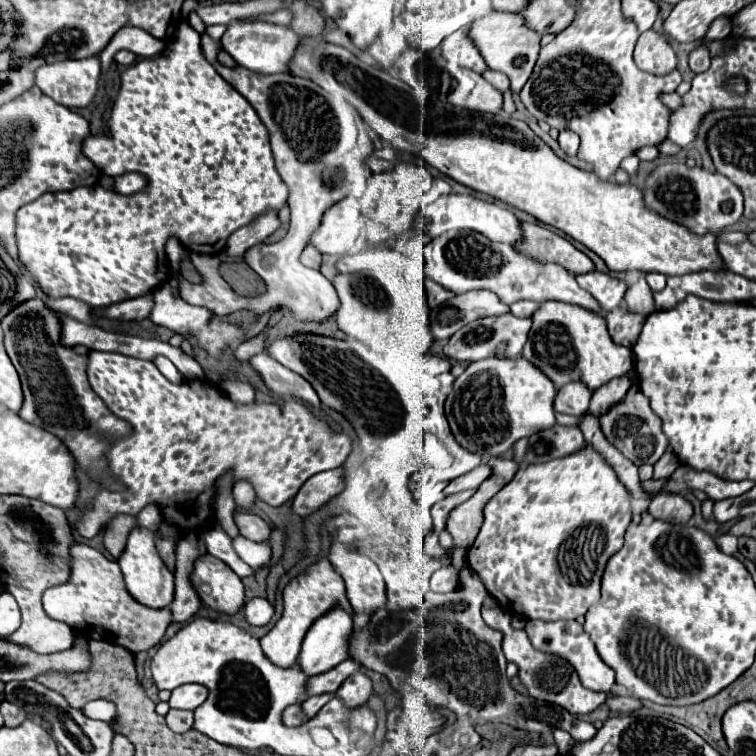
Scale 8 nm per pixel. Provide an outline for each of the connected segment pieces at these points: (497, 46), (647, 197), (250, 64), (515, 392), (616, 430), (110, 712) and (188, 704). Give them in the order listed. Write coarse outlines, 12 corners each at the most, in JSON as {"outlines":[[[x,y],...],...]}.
{"outlines":[[[490,11],[468,37],[520,91],[542,35],[518,13]],[[686,163],[658,165],[648,209],[698,237],[742,217],[728,177]],[[234,21],[220,43],[258,73],[284,73],[300,37],[268,21]],[[522,355],[472,361],[444,407],[456,441],[498,455],[554,419]],[[638,387],[600,417],[606,439],[634,465],[668,447]],[[106,699],[90,701],[82,711],[88,717],[112,721],[116,705]],[[200,684],[180,685],[172,691],[170,707],[192,710],[208,697]]]}

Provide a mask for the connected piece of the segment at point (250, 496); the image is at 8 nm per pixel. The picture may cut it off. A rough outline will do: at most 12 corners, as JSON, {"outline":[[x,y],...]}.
{"outline":[[244,479],[234,485],[234,501],[242,507],[254,503],[254,489]]}

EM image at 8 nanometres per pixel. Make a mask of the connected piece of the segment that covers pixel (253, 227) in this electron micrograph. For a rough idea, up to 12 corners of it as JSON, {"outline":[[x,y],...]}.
{"outline":[[264,213],[254,223],[230,235],[224,255],[242,257],[278,227],[276,213]]}

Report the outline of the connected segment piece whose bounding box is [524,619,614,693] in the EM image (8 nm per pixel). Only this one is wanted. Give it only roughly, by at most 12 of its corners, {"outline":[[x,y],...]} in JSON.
{"outline":[[528,621],[534,649],[566,659],[582,685],[610,691],[614,671],[578,621]]}

